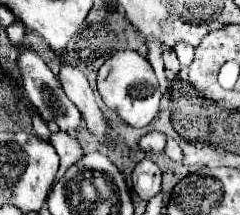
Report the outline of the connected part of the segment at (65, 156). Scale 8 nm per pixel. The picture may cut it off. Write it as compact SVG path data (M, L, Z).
M60 131L57 133L52 133L50 142L60 157L60 167L49 193L52 192L54 184L63 178L64 173L67 171L69 166L74 164L83 156L83 151L80 144L77 142L77 140L71 138L66 132Z

